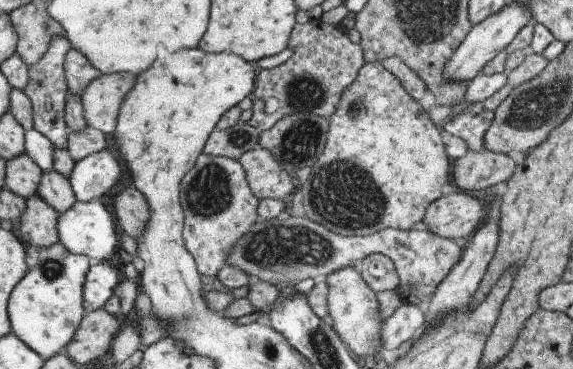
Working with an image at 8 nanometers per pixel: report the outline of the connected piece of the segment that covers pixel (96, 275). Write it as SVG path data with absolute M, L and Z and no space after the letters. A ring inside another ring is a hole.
M105 262L92 263L86 273L84 285L82 287L82 300L85 312L102 308L106 301L108 301L109 297L117 293L119 282L116 274L118 273Z

